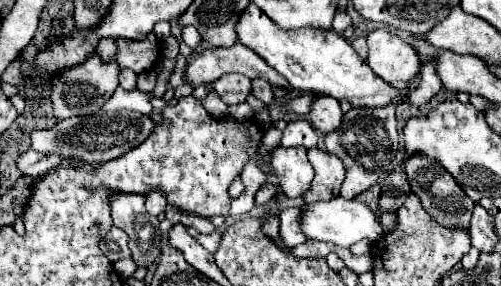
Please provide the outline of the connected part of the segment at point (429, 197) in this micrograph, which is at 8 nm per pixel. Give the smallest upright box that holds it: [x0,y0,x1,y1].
[406,153,476,227]

